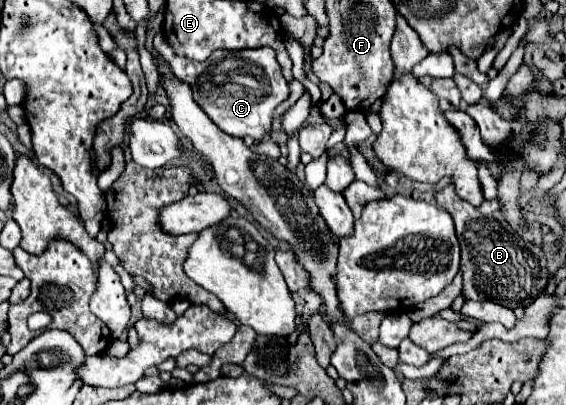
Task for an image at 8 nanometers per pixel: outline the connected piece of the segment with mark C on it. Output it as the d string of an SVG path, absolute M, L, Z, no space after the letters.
M163 32L155 36L153 46L171 64L175 76L183 82L189 82L195 102L223 132L237 138L251 136L253 140L261 140L271 132L275 108L289 98L289 84L283 80L273 48L263 46L253 50L215 50L205 62L195 62L175 54Z

